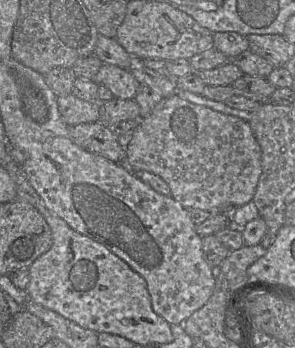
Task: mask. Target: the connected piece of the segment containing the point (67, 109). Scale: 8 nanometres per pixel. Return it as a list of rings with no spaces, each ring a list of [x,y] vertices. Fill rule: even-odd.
[[[73,94],[57,98],[60,115],[69,127],[82,123],[95,123],[100,120],[99,101],[84,101]]]

